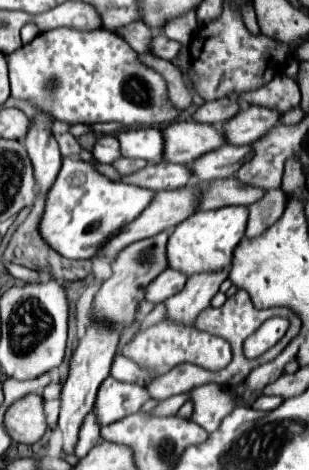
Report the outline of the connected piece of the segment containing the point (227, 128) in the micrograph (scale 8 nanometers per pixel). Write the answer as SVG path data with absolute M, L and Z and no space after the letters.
M249 106L223 126L223 134L229 144L253 144L263 138L267 130L275 128L275 124L281 122L281 116L281 112L267 106Z

